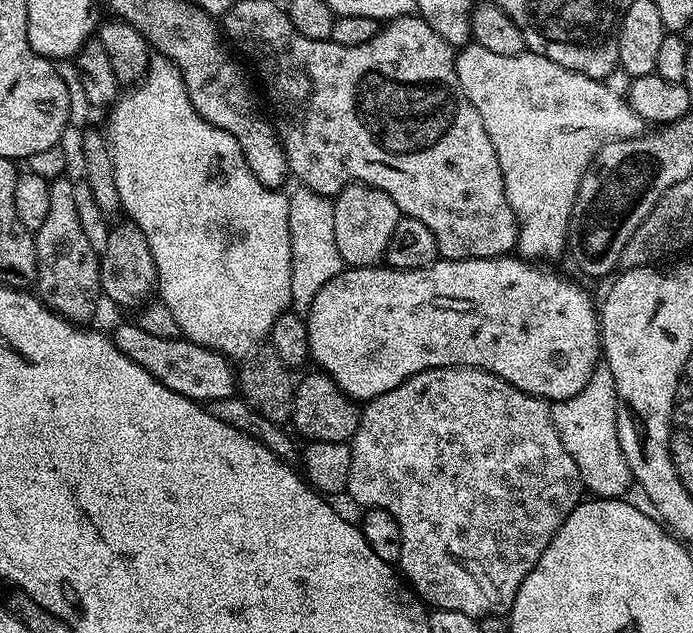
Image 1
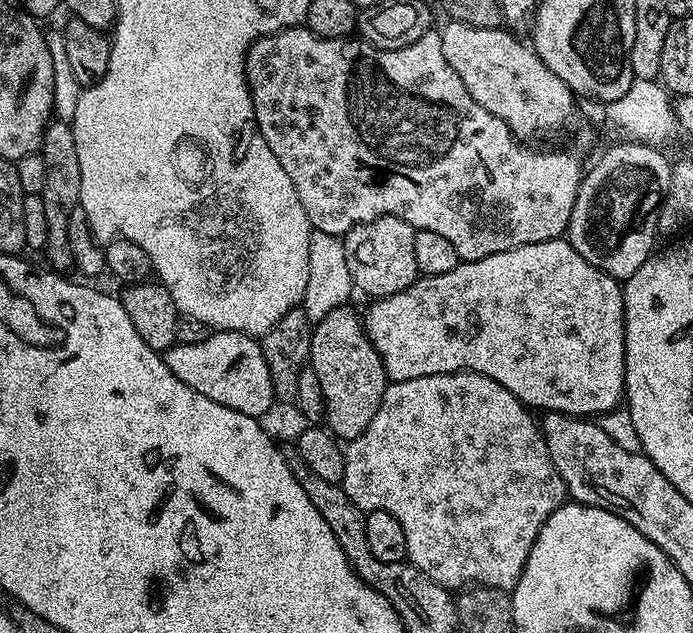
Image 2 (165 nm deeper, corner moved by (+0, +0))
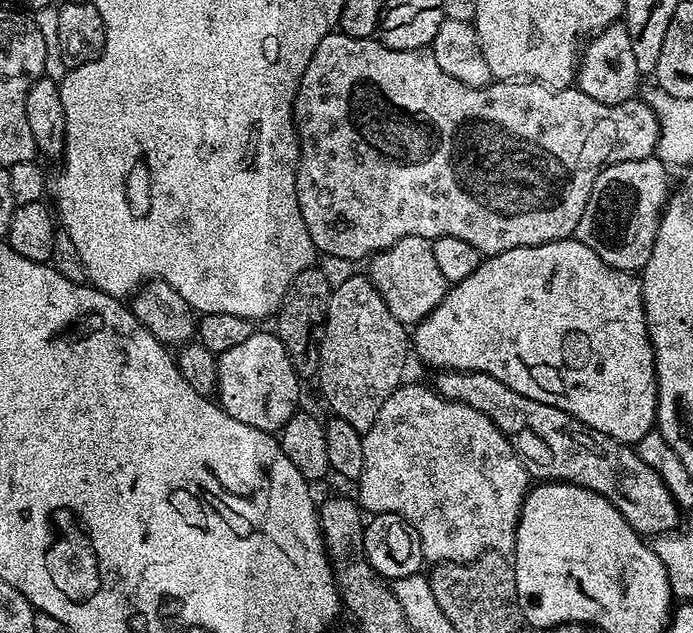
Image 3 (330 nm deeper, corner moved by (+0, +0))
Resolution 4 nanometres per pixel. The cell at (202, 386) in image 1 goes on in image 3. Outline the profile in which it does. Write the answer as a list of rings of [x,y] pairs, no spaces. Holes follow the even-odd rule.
[[[253,330],[246,342],[219,353],[216,361],[216,390],[218,403],[230,418],[246,422],[263,432],[279,433],[294,413],[300,400],[302,381],[297,376],[286,354],[286,346],[276,337],[275,331]]]

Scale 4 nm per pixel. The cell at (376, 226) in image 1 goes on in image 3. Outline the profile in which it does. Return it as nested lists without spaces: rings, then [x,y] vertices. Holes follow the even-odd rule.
[[[407,236],[394,246],[384,248],[371,257],[372,272],[370,279],[378,290],[382,302],[390,306],[390,314],[398,318],[398,322],[405,326],[415,326],[442,302],[450,287],[446,278],[442,278],[442,270],[436,265],[432,241],[417,236]]]

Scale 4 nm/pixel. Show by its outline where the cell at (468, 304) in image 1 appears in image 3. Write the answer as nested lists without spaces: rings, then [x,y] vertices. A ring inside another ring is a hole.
[[[575,238],[506,250],[497,256],[481,259],[478,270],[474,270],[470,278],[462,278],[462,282],[451,285],[435,310],[415,325],[414,356],[422,363],[429,364],[432,370],[490,374],[498,378],[498,382],[510,386],[510,390],[526,394],[526,398],[534,398],[538,402],[546,402],[546,406],[554,406],[576,420],[581,420],[586,426],[629,446],[636,445],[639,440],[646,438],[648,432],[656,428],[656,403],[660,388],[656,384],[656,350],[652,347],[652,339],[646,326],[641,277],[630,272],[619,272],[614,266],[602,262],[602,258],[598,258],[598,254],[590,250],[590,246]]]

